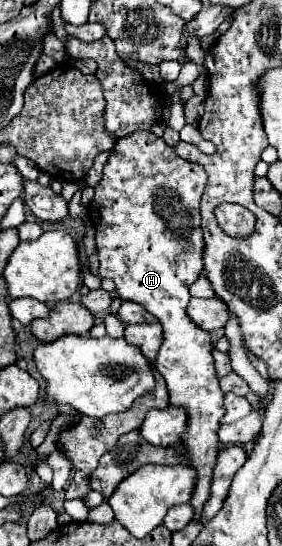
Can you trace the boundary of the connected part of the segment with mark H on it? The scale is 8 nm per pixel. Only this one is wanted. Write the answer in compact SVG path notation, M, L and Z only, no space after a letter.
M136 131L134 135L116 141L106 161L104 177L94 187L96 195L88 205L88 215L92 215L90 219L96 229L96 245L100 261L98 275L114 279L120 299L140 303L162 323L164 343L154 361L154 367L168 385L170 403L182 405L190 413L182 441L188 449L188 457L192 461L190 465L198 471L196 491L190 501L190 505L194 507L194 521L200 521L202 505L208 499L210 475L218 453L218 429L220 429L220 419L224 417L224 405L222 405L224 393L220 389L214 369L212 337L208 331L198 329L198 325L190 319L190 315L186 315L186 307L190 301L190 285L198 279L202 271L204 237L200 227L200 199L204 187L206 187L206 173L202 171L202 167L198 167L198 163L190 163L178 157L174 153L174 147L166 145L164 139L156 137L152 131Z

